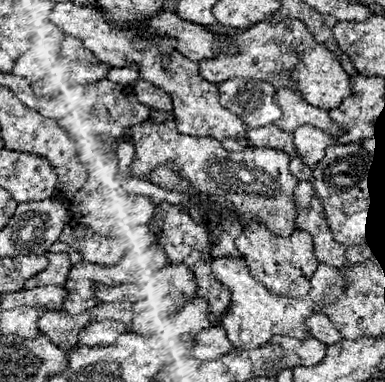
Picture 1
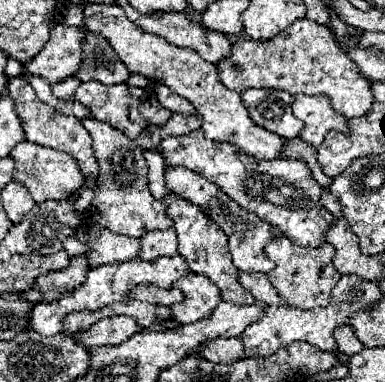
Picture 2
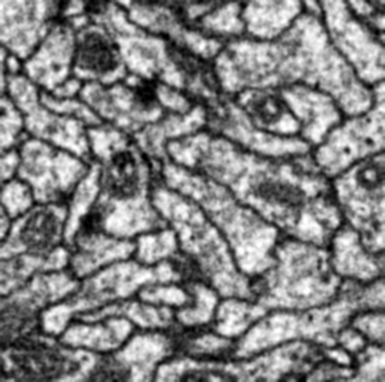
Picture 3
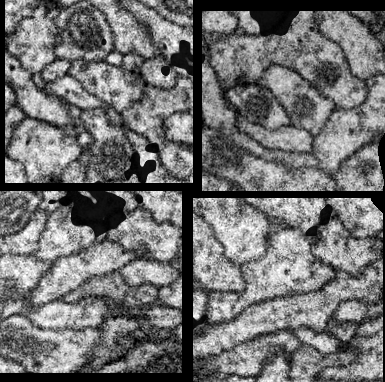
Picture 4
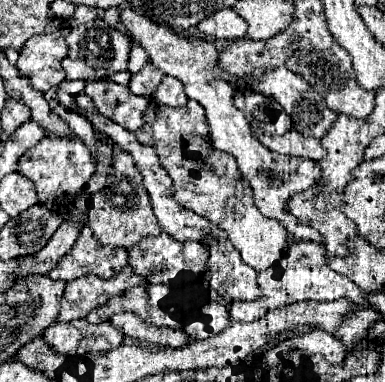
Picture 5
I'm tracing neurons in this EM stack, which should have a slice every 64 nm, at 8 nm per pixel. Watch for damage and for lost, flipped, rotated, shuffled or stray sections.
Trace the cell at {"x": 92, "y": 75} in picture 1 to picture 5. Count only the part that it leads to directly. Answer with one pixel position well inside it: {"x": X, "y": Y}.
{"x": 95, "y": 51}

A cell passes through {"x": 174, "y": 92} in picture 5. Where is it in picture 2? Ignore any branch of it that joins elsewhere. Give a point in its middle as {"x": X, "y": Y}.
{"x": 171, "y": 101}

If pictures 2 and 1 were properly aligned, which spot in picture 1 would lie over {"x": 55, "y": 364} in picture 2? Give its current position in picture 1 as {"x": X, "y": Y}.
{"x": 39, "y": 367}

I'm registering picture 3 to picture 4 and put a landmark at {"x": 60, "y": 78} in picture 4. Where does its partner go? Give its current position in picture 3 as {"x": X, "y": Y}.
{"x": 72, "y": 98}

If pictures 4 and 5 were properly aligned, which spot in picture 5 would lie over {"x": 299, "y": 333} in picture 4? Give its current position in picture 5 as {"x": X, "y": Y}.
{"x": 312, "y": 343}

